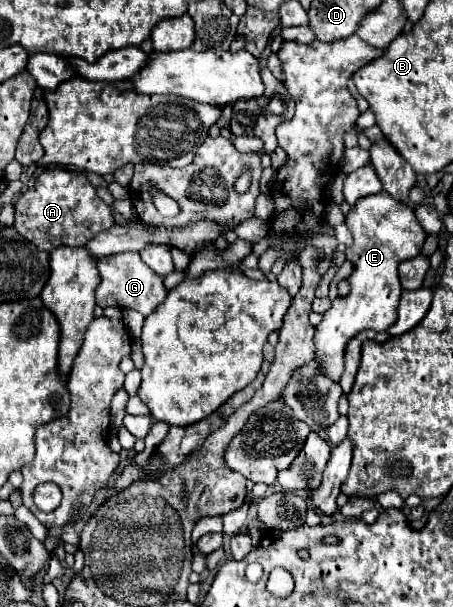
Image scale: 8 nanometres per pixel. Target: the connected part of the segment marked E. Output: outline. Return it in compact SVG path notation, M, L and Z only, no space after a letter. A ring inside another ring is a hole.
M385 192L361 198L361 202L357 202L357 206L347 214L345 224L355 238L353 246L345 250L347 260L353 264L353 274L349 276L351 292L347 298L333 300L315 332L315 360L319 362L321 374L329 376L331 382L341 380L345 348L353 336L361 330L387 332L397 320L397 302L403 290L397 278L397 266L403 260L421 254L421 246L427 236L425 230L421 230L413 208L403 202L393 202Z

